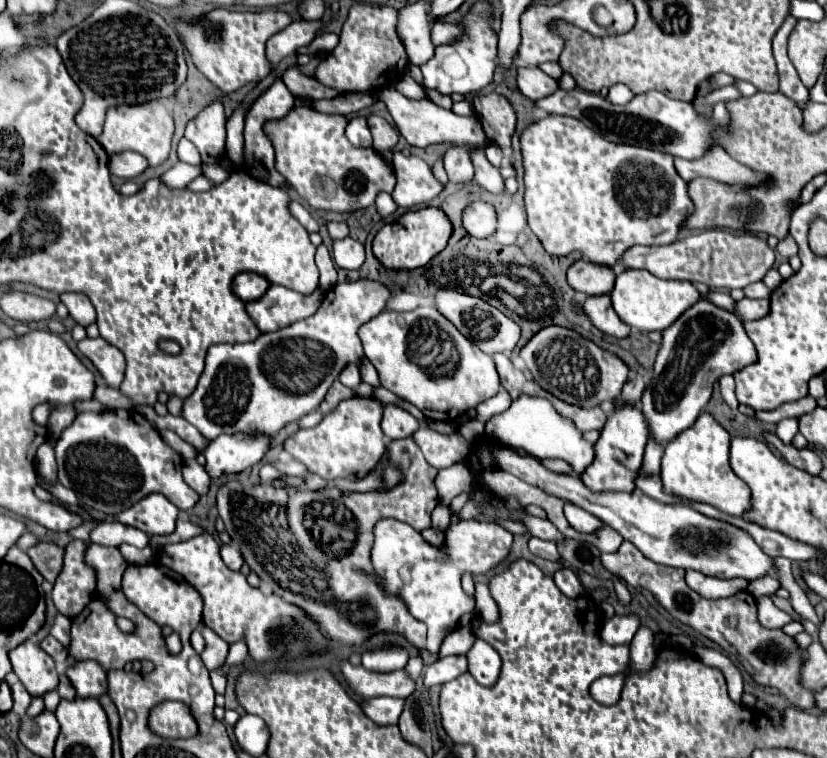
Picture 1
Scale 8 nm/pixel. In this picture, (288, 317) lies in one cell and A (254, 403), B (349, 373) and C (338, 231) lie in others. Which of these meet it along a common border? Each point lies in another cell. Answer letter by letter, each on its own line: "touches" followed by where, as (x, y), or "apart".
A: touches (297, 320)
B: apart
C: apart

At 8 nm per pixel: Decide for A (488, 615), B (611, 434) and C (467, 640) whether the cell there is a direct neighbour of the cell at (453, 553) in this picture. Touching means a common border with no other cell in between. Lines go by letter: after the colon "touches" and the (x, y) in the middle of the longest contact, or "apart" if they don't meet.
A: touches (474, 605)
B: apart
C: touches (441, 643)

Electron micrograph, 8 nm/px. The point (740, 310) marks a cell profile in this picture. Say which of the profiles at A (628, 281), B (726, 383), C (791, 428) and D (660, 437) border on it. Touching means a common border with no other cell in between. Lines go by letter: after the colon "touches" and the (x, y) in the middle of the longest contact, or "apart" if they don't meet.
A: apart
B: apart
C: apart
D: touches (737, 317)

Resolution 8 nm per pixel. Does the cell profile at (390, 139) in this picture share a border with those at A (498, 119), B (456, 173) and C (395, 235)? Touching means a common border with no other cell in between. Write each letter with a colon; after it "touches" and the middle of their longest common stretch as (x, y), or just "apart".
A: apart
B: apart
C: apart

